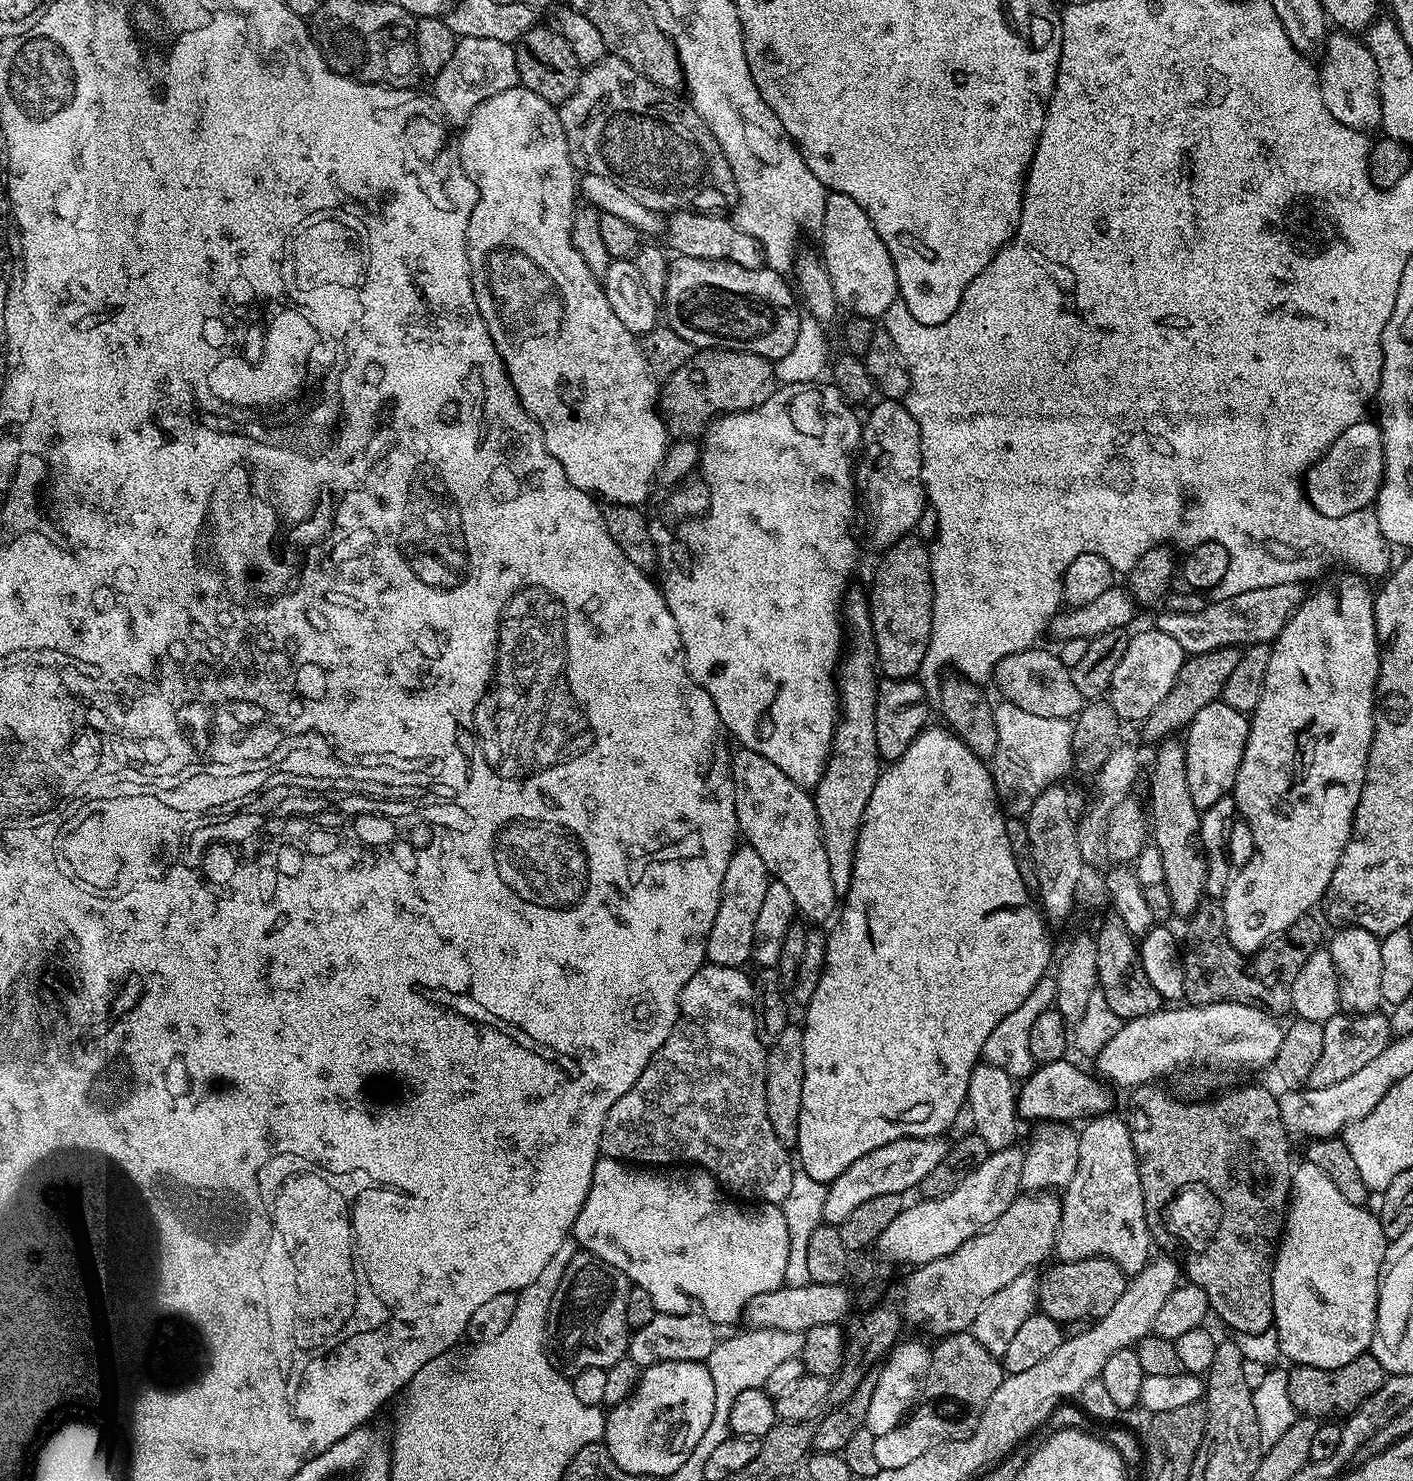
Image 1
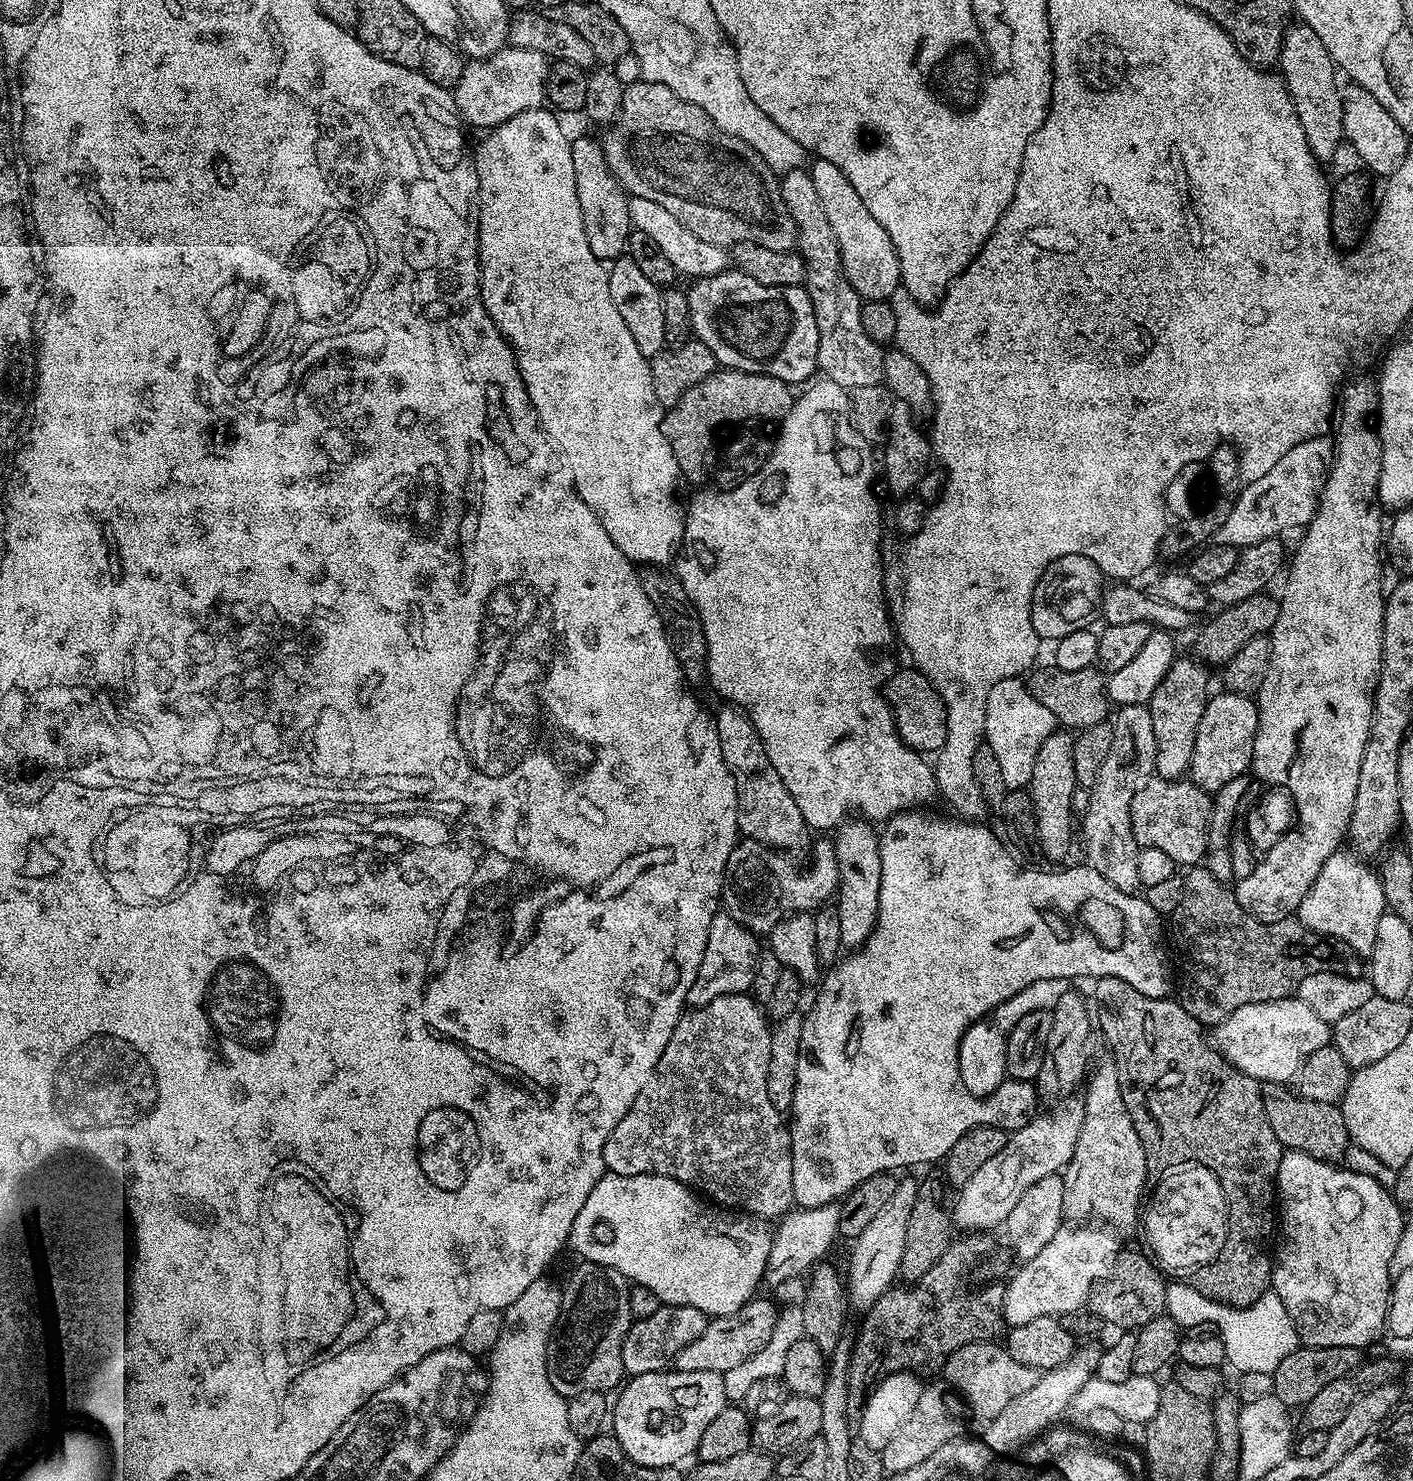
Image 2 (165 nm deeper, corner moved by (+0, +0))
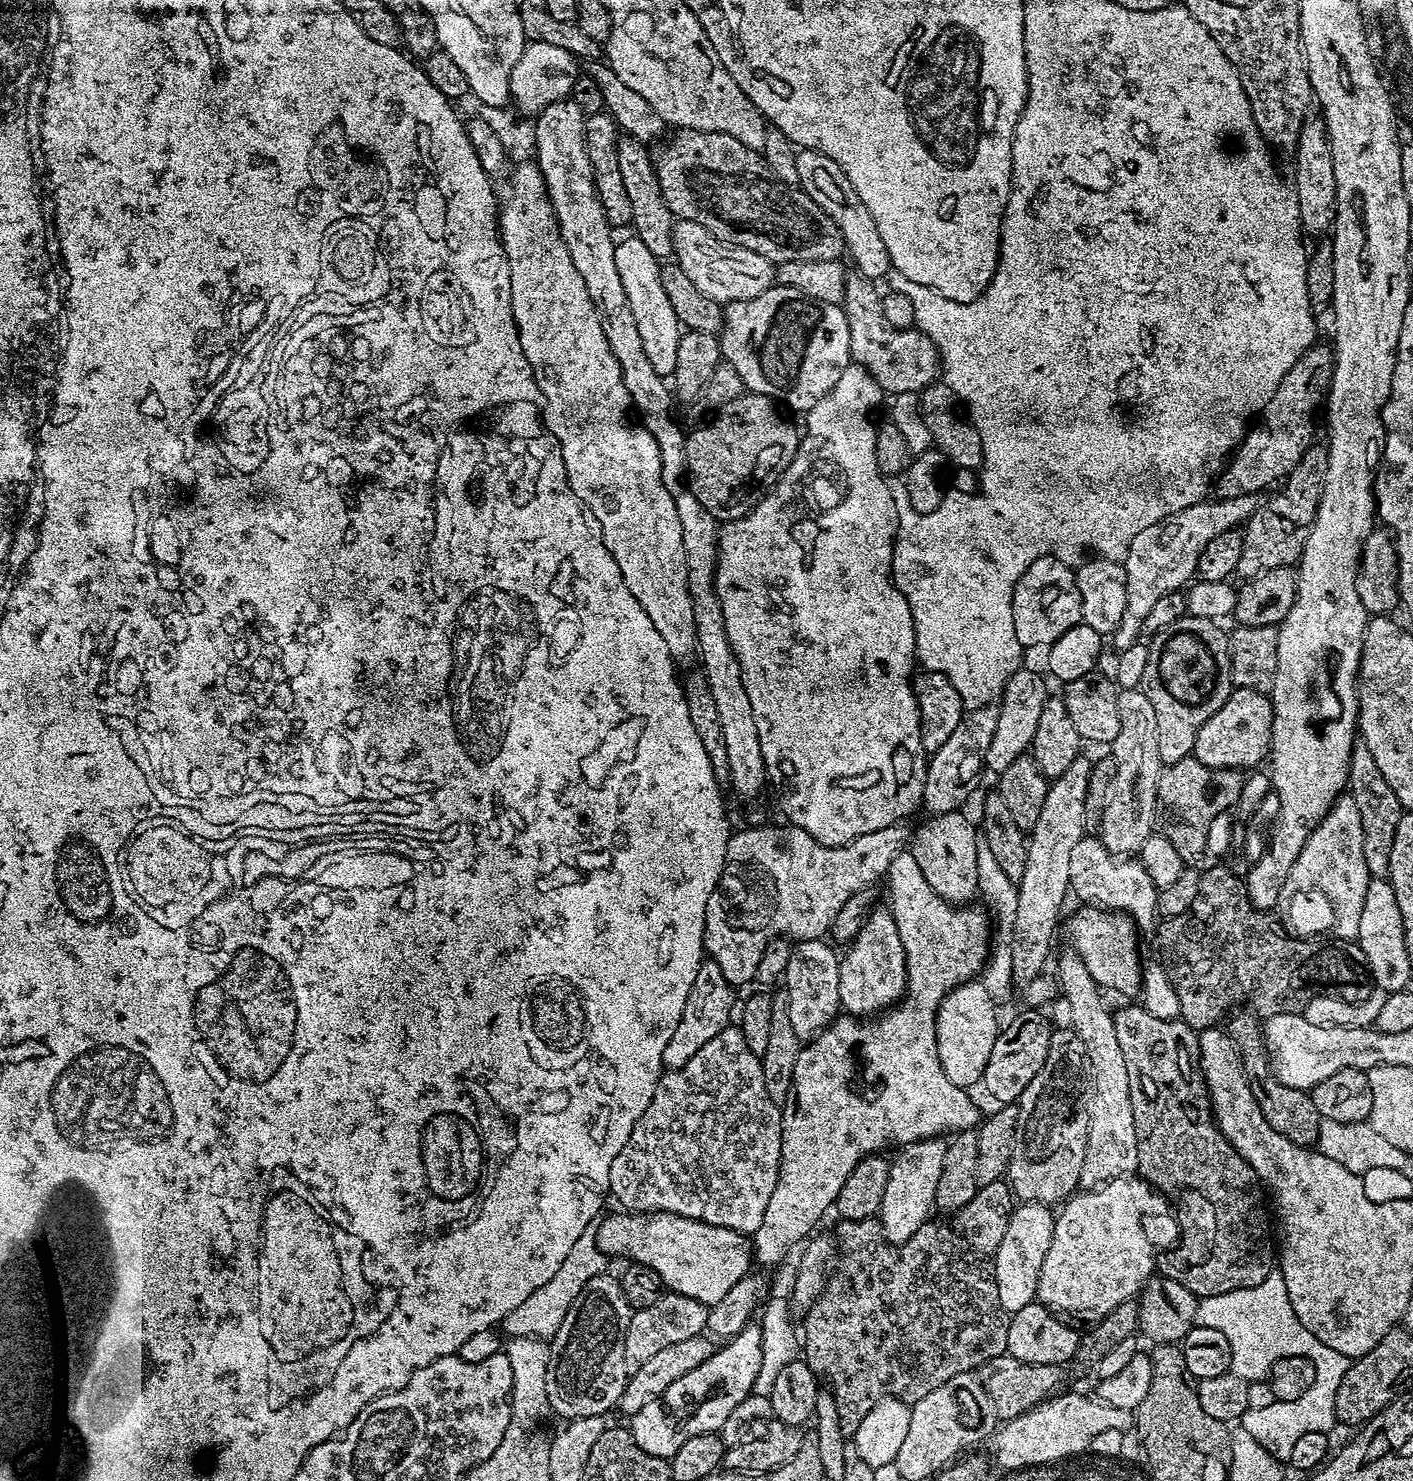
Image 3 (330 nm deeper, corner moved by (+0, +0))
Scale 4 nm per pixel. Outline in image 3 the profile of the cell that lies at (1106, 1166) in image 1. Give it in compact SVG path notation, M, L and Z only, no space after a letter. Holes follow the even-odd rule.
M1065 950L1056 964L1056 972L1062 996L1068 999L1068 1008L1072 1011L1070 1026L1078 1034L1078 1038L1086 1042L1086 1050L1092 1063L1092 1095L1086 1108L1090 1114L1090 1130L1080 1175L1080 1188L1087 1190L1119 1176L1133 1175L1138 1169L1134 1110L1130 1106L1130 1078L1126 1074L1122 1050L1118 1047L1118 1033L1114 1030L1112 1012L1104 1005L1104 1000L1100 997L1102 989L1090 976L1090 970L1086 970L1086 962L1082 962L1077 952Z

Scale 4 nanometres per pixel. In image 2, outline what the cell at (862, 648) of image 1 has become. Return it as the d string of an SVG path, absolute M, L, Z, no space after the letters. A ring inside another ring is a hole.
M845 819L834 832L836 861L840 875L838 891L834 896L834 907L838 914L842 942L848 950L855 950L865 944L872 931L876 929L878 898L882 886L882 858L877 829L872 829L875 827L867 819L852 819Z

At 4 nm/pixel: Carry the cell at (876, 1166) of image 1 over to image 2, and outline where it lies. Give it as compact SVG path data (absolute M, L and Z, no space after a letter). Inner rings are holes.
M839 1203L810 1208L794 1208L785 1213L779 1221L772 1237L770 1257L767 1258L767 1268L764 1280L769 1287L774 1288L778 1282L786 1278L807 1273L832 1246L839 1237L838 1221L841 1217Z

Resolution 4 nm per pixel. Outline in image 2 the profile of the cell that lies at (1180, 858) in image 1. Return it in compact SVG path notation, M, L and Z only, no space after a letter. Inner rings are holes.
M1176 658L1147 702L1150 718L1154 718L1155 775L1159 779L1181 779L1192 767L1194 738L1198 738L1198 722L1202 722L1202 714L1210 699L1207 671L1209 672L1209 669L1195 658Z

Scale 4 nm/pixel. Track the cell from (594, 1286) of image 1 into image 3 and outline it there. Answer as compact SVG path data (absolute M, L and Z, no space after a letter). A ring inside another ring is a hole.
M601 1274L590 1278L586 1286L582 1286L582 1294L574 1298L570 1310L566 1310L566 1318L562 1318L562 1326L558 1326L555 1336L550 1341L550 1362L546 1366L546 1398L549 1409L561 1416L561 1421L604 1416L611 1408L615 1409L622 1398L622 1390L626 1390L626 1382L630 1373L626 1370L624 1357L624 1339L626 1326L630 1326L633 1309L626 1302L626 1294L622 1294L622 1286L615 1275Z

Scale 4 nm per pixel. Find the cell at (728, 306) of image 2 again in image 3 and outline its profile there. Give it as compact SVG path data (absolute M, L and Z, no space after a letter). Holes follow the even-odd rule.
M783 286L768 288L758 294L758 298L735 300L723 305L718 339L723 363L729 364L738 378L742 378L748 392L768 396L785 409L793 408L799 414L808 413L822 398L826 398L826 394L830 394L830 390L834 390L834 382L842 378L852 359L850 329L843 307L811 300L806 298L806 294Z

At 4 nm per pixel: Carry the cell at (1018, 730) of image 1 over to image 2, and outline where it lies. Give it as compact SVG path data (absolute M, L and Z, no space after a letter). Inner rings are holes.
M1011 676L990 690L990 698L986 698L986 722L983 739L994 750L994 758L1002 769L1002 779L1009 790L1024 790L1032 783L1034 774L1034 758L1038 758L1038 750L1042 750L1042 742L1057 731L1058 725L1054 714L1034 698L1031 687L1023 684L1023 679Z

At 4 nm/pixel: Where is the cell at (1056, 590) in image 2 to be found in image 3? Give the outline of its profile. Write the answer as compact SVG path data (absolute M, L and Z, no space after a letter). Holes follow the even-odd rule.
M1040 556L1026 568L1015 584L1011 600L1014 630L1022 648L1048 648L1064 633L1082 622L1081 594L1077 589L1075 571L1067 561L1053 556Z

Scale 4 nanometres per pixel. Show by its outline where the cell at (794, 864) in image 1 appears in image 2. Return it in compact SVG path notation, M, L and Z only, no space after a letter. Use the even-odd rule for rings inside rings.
M724 706L720 713L715 713L716 733L722 746L722 758L730 770L736 783L738 794L738 822L736 827L741 837L757 840L773 850L796 848L806 833L806 825L802 818L802 810L798 810L798 802L786 790L782 778L778 778L778 770L770 762L766 754L766 746L762 746L762 738L756 733L755 726L743 711L732 706Z

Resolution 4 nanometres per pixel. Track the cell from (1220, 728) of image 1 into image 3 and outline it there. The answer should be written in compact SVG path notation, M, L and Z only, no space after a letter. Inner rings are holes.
M1237 688L1226 698L1222 710L1210 714L1206 718L1206 726L1198 730L1198 738L1194 742L1194 755L1198 762L1211 768L1235 768L1237 770L1252 770L1265 763L1272 743L1272 701L1258 690Z

